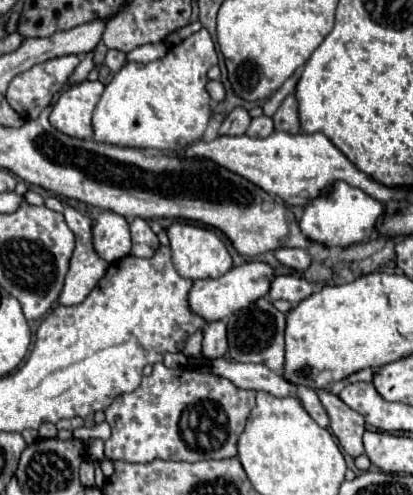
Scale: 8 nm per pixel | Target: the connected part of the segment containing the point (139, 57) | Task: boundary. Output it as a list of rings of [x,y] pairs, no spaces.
[[[163,42],[143,44],[127,54],[127,62],[153,62],[153,60],[163,58],[165,52],[167,52],[167,46]]]

